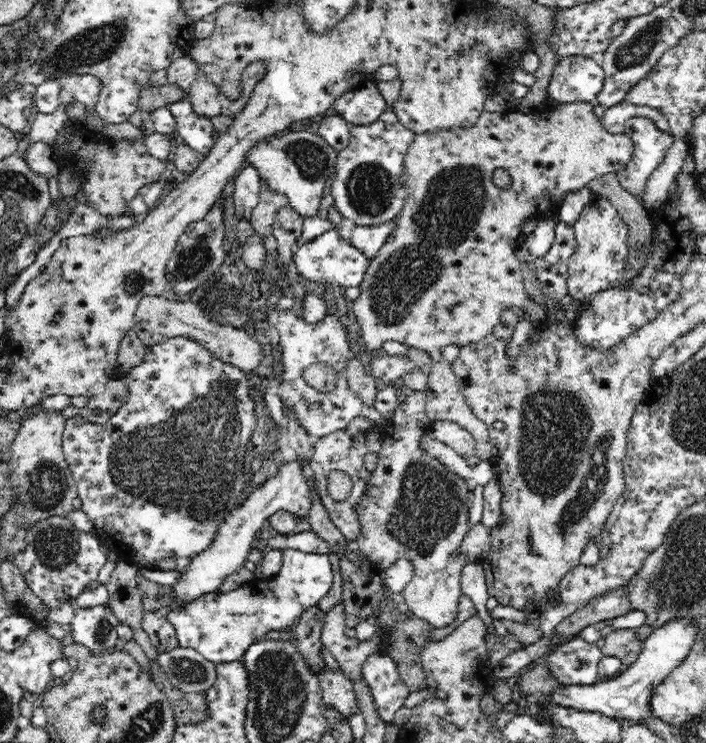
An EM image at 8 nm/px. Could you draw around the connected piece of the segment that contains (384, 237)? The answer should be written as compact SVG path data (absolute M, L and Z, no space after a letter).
M397 218L389 221L388 223L379 226L356 226L352 230L352 246L355 246L358 250L362 250L368 258L374 258L376 253L380 250L380 247L386 244L390 234L395 229Z

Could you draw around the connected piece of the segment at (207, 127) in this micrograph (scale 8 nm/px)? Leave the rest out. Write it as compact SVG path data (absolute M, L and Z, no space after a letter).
M177 101L167 104L168 110L176 119L175 133L184 139L186 145L206 154L215 143L212 137L213 125L209 118L198 116L187 101Z

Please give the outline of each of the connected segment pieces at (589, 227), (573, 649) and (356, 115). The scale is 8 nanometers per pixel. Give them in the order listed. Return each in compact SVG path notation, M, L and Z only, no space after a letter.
M594 195L572 227L576 250L568 260L568 298L584 302L617 285L626 276L629 228L608 198Z
M574 636L543 661L562 686L592 685L600 676L598 662L602 658L601 650L595 644Z
M367 80L342 94L333 102L332 107L350 125L368 126L386 110L386 103L378 91L377 82Z

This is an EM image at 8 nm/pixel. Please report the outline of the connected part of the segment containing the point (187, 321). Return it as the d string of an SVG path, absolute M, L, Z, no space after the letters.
M148 296L139 302L134 316L133 329L146 347L174 337L186 337L198 342L222 362L251 373L260 366L260 362L264 358L262 339L256 340L242 329L219 325L208 320L202 306L195 300L192 302L176 302L163 297Z

